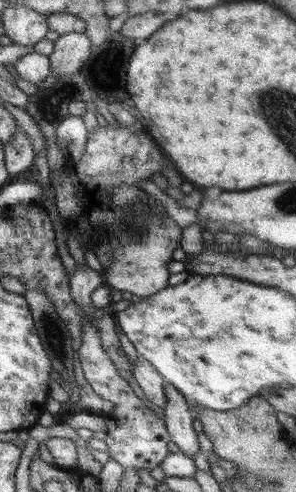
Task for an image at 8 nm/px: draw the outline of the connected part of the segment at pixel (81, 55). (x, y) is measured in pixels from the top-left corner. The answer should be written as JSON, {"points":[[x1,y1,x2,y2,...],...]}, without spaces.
{"points":[[67,33,54,42,54,51,49,55,50,71,58,79,77,73,91,54,91,39,85,33]]}

